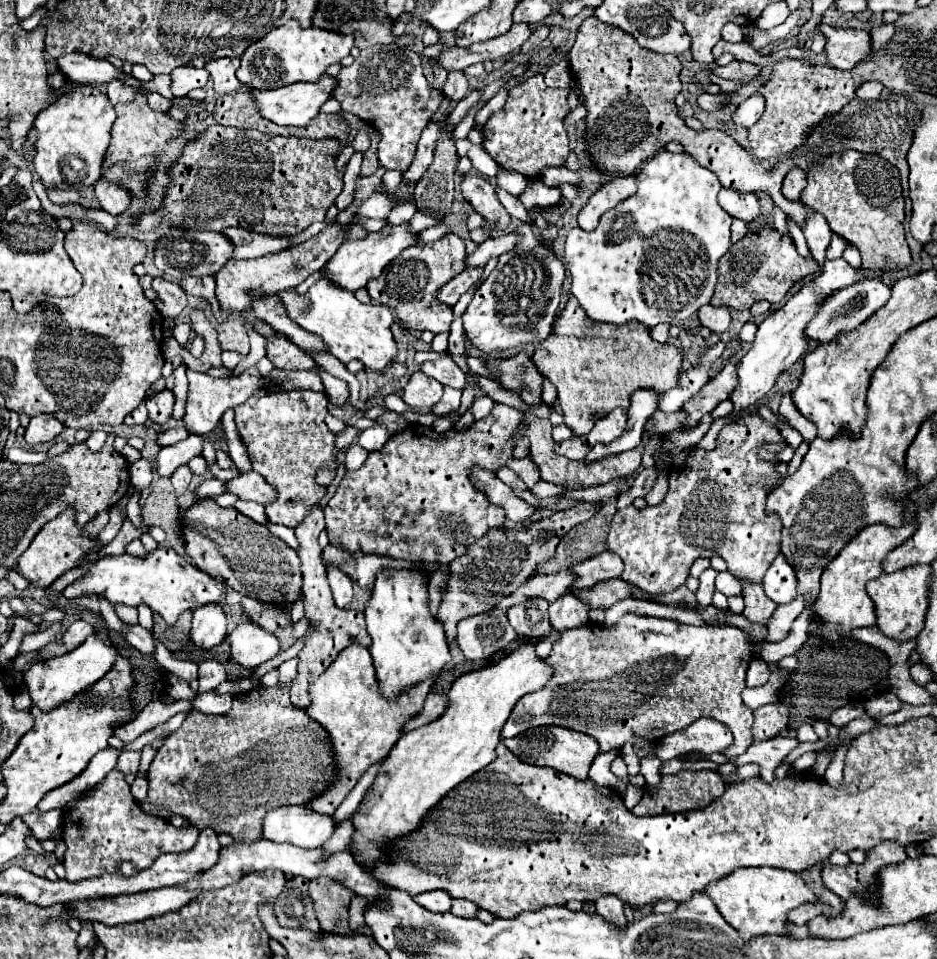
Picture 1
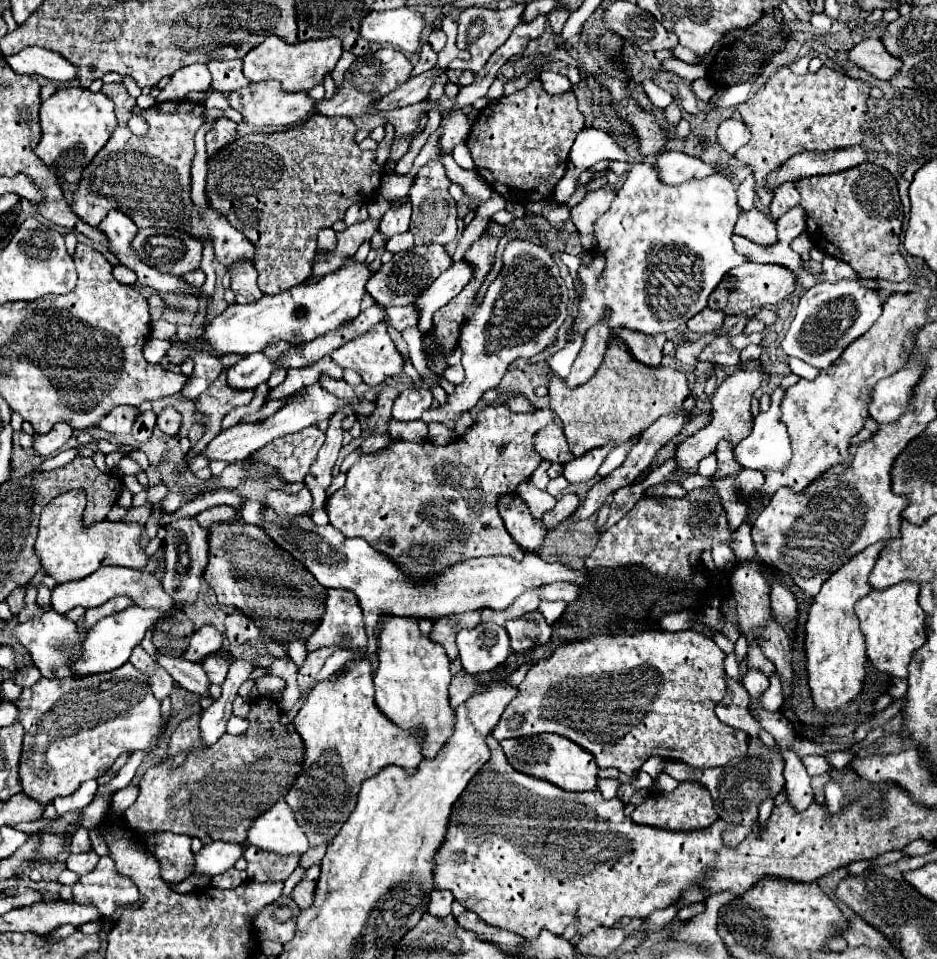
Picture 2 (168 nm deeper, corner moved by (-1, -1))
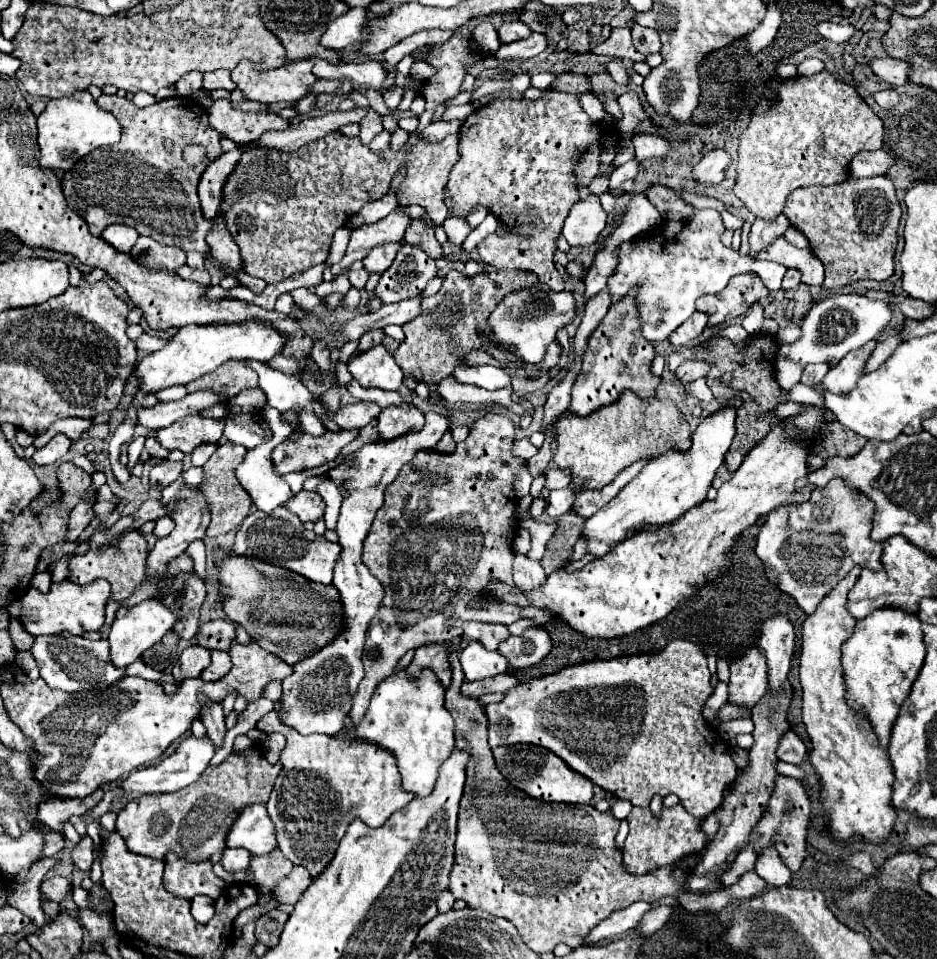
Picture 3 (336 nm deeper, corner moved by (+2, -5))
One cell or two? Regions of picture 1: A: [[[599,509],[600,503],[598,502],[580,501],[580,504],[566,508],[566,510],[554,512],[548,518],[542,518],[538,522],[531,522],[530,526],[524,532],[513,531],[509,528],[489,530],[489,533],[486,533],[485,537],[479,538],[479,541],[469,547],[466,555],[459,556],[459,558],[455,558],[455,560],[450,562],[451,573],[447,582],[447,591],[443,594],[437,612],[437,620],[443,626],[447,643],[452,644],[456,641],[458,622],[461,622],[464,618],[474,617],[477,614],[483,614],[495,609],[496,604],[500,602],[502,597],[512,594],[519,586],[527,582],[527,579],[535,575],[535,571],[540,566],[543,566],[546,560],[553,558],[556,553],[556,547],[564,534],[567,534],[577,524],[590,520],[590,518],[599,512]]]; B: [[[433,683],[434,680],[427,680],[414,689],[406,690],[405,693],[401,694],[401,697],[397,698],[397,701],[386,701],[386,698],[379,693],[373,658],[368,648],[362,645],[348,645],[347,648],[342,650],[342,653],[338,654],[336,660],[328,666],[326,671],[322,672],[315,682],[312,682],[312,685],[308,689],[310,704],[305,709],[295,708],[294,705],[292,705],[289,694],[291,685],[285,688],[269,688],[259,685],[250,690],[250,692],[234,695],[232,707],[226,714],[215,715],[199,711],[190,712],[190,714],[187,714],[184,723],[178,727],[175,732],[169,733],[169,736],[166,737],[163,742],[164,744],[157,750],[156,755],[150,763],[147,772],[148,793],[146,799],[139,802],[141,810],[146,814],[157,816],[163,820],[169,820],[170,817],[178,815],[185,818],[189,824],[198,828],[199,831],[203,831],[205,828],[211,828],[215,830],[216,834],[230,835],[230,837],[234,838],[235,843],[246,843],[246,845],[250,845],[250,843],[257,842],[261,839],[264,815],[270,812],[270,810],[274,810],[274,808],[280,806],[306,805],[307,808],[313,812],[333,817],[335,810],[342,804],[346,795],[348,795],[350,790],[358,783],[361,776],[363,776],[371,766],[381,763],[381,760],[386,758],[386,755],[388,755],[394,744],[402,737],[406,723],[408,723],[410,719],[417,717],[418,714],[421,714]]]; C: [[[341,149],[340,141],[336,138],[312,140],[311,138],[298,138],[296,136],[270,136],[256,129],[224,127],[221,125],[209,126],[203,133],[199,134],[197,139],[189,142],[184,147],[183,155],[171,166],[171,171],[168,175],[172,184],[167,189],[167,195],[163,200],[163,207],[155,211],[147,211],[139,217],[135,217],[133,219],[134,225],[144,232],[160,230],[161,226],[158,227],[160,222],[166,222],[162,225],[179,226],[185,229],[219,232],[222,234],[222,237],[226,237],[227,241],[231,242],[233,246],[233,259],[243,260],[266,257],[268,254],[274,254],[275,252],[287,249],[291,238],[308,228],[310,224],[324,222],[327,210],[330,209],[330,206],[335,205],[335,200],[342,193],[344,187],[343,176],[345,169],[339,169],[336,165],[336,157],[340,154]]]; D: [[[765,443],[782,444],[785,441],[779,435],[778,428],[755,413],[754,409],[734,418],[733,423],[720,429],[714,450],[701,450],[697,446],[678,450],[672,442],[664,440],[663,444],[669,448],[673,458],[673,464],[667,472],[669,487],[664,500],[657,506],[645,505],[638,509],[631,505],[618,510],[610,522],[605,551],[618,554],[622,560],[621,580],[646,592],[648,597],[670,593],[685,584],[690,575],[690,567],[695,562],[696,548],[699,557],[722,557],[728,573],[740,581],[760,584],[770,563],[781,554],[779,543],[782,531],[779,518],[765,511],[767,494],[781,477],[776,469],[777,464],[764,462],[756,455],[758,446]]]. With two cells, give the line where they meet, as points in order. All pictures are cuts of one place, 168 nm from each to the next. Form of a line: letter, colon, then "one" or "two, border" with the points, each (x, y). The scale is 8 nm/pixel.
A: one
B: two, border (305, 708), (329, 739), (334, 779), (304, 804)
C: two, border (221, 232), (225, 227), (238, 226), (257, 233), (265, 233), (268, 236), (291, 237)
D: one

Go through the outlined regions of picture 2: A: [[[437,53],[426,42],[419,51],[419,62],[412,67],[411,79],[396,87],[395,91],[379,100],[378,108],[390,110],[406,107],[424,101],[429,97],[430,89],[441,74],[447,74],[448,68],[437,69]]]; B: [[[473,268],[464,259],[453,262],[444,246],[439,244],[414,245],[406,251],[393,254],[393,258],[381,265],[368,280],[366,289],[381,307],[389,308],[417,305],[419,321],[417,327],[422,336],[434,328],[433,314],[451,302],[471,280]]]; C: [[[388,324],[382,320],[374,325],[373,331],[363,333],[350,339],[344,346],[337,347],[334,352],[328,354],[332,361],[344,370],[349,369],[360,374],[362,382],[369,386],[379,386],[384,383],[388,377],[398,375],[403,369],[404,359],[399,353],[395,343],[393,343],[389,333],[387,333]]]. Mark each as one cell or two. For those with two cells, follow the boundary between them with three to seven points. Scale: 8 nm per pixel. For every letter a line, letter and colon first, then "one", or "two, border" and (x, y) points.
A: two, border (435, 67), (433, 66), (411, 78)
B: two, border (453, 263), (440, 273), (412, 302)
C: one

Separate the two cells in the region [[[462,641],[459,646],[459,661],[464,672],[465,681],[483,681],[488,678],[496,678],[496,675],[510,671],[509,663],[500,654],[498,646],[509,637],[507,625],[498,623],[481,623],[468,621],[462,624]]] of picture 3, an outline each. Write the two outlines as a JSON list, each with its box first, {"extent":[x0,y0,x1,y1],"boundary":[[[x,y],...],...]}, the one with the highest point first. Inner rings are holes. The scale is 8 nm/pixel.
[{"extent":[459,621,509,652],"boundary":[[[468,621],[462,624],[461,637],[459,652],[462,652],[470,642],[483,643],[483,647],[488,648],[488,651],[494,651],[498,650],[502,641],[508,639],[509,631],[507,625]]]},{"extent":[459,642,510,681],"boundary":[[[470,642],[459,652],[460,666],[465,681],[483,681],[510,671],[509,663],[497,650],[488,651],[483,643]]]}]

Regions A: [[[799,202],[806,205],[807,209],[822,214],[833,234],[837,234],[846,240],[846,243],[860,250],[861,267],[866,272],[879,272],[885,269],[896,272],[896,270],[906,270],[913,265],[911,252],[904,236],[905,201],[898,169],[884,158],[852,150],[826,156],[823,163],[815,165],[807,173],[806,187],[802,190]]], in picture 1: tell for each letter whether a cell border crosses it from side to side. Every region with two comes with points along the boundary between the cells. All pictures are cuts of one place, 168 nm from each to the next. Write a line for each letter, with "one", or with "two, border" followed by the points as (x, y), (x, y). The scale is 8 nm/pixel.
A: one

